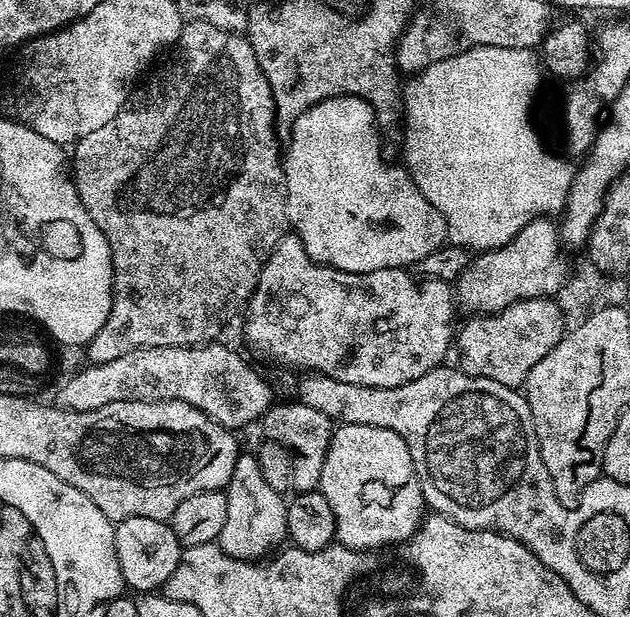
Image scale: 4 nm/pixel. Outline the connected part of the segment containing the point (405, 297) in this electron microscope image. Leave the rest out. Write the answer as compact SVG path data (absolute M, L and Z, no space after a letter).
M294 234L282 236L277 246L271 251L270 258L265 262L261 270L261 278L257 282L251 299L246 301L247 321L243 324L243 336L263 356L276 360L279 364L288 364L291 368L303 368L304 373L318 374L337 378L337 382L353 382L357 386L369 386L370 388L392 388L393 386L405 386L405 382L413 382L413 378L421 378L421 374L429 374L429 370L440 367L447 356L447 351L452 351L453 337L457 332L457 320L455 324L455 296L451 293L452 285L446 280L425 280L411 277L410 271L401 268L389 270L373 270L365 274L353 274L342 272L336 268L330 268L324 264L316 264L309 258L301 238Z

